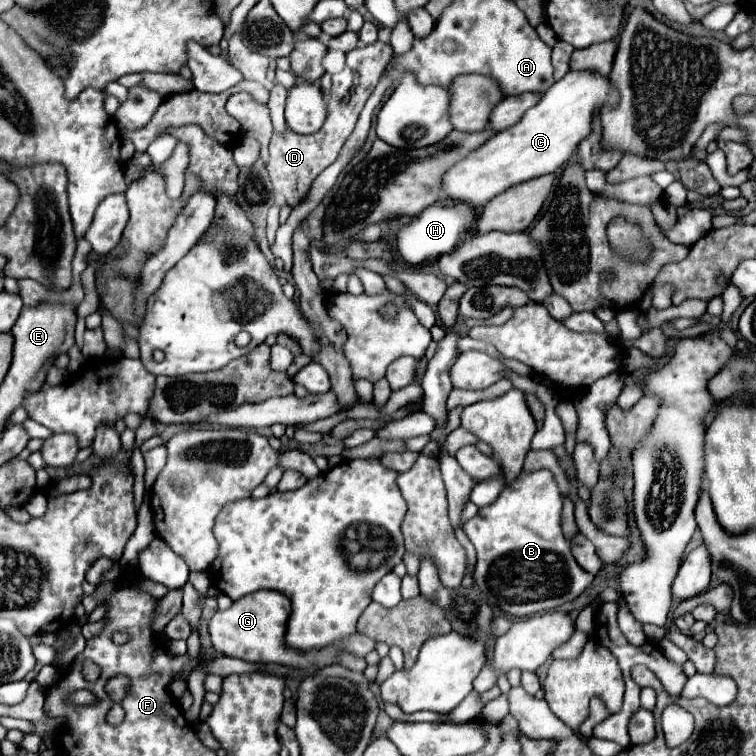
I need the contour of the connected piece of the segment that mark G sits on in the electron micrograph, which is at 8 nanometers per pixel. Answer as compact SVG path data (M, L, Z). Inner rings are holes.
M260 589L256 593L244 595L242 599L234 601L228 609L218 609L214 617L210 619L208 631L212 639L212 647L220 655L228 657L238 657L250 663L278 663L284 665L288 663L290 667L310 667L310 665L332 665L336 661L336 653L340 649L346 649L354 653L356 657L364 657L368 651L374 649L372 639L356 633L352 639L344 639L344 643L336 643L336 647L326 647L326 651L308 651L308 653L298 653L294 649L284 649L284 633L286 633L286 621L290 615L290 601L278 591L268 591Z

